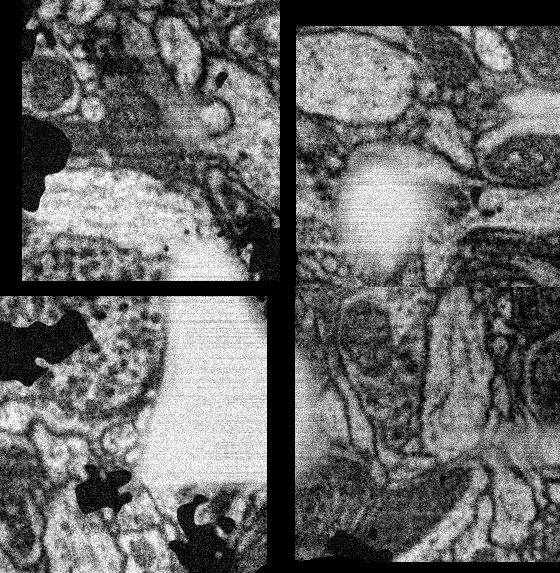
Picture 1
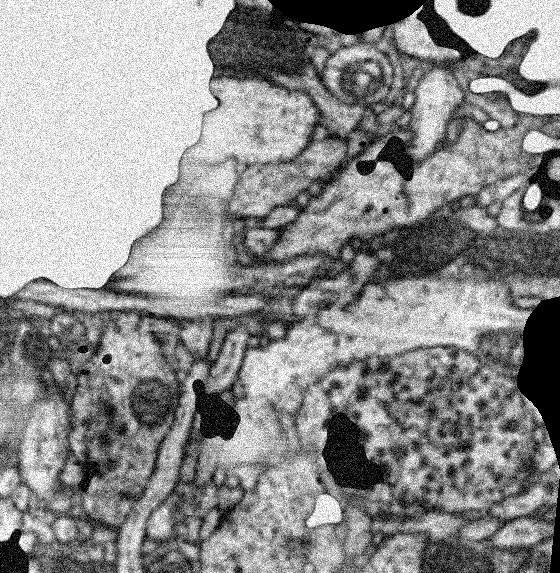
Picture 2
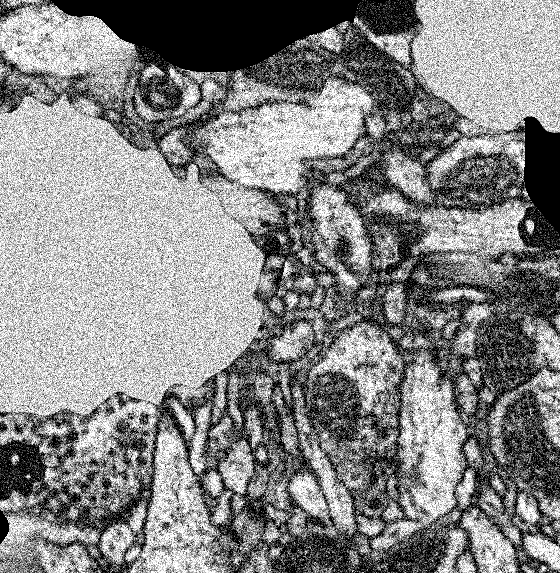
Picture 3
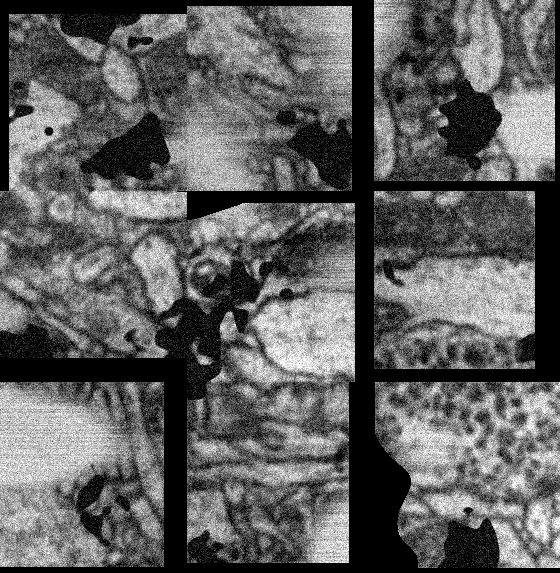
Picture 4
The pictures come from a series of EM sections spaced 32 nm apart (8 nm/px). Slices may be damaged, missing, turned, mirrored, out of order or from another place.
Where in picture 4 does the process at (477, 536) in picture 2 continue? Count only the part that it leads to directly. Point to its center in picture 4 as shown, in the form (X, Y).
(409, 505)

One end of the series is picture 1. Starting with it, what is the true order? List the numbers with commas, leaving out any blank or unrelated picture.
1, 3, 4, 2

